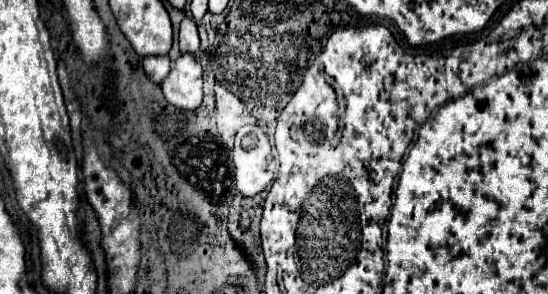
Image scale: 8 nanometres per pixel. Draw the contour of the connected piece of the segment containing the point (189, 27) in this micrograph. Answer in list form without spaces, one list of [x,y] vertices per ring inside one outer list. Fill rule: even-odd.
[[[185,17],[179,29],[179,49],[181,53],[197,53],[199,51],[199,35],[193,19]]]

